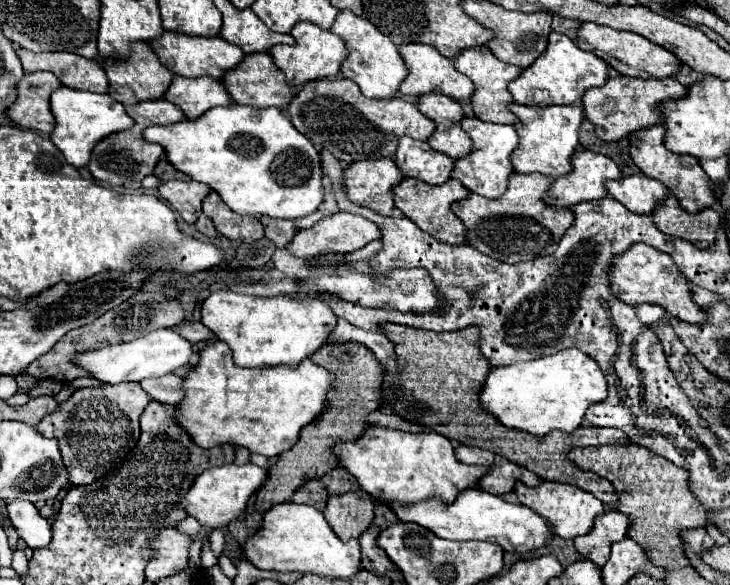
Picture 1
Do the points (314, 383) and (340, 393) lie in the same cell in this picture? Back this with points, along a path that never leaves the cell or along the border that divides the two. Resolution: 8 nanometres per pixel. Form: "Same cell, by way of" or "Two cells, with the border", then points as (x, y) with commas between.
Two cells, with the border (320, 415), (324, 410), (327, 394), (331, 389), (334, 375), (327, 369), (324, 369), (324, 367), (316, 365), (310, 358)

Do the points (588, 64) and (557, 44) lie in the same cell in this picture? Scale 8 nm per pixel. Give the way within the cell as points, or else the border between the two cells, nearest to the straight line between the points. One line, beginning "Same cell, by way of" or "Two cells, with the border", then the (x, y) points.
Same cell, by way of (573, 53)

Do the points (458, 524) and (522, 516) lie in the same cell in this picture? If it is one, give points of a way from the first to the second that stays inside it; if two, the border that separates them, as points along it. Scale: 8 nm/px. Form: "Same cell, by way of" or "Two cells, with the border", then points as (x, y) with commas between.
Same cell, by way of (488, 514)

